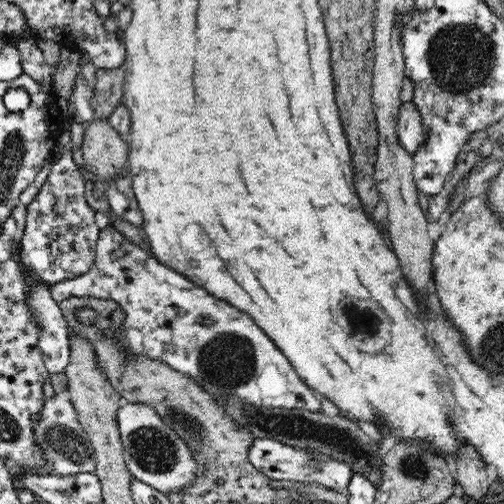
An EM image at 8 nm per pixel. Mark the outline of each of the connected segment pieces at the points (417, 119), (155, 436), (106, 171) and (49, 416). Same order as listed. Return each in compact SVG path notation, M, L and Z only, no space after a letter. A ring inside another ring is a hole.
M412 101L403 102L399 108L398 135L400 145L413 155L423 143L422 117Z
M123 401L116 414L124 462L131 477L162 492L166 497L173 493L183 495L183 487L195 482L196 464L186 441L178 436L157 414L157 411L143 403Z
M108 119L85 122L84 141L81 149L89 171L100 179L114 181L122 173L128 174L129 147Z
M58 395L45 400L42 418L34 429L36 443L45 451L45 466L48 475L76 475L95 473L95 454L86 431L79 424L73 403L62 400Z

